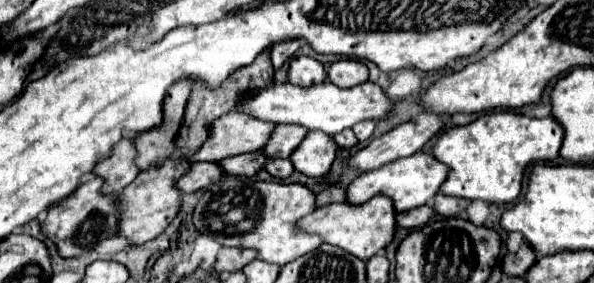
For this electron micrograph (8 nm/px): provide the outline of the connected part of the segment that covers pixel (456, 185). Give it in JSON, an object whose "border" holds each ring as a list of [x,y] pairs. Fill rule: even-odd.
{"border":[[[492,112],[466,126],[444,130],[432,148],[434,158],[450,166],[450,174],[440,192],[446,196],[484,200],[490,204],[514,202],[522,192],[524,168],[530,162],[556,160],[564,140],[564,128],[548,118],[530,118],[514,112]]]}

